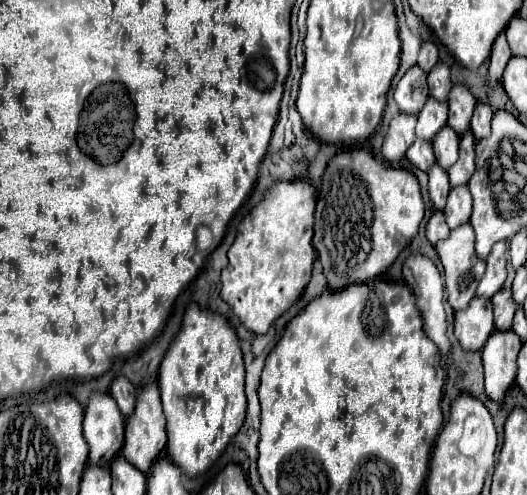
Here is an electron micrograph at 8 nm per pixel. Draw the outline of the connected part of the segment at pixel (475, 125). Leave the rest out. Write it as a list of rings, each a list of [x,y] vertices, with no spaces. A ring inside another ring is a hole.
[[[487,104],[475,106],[473,120],[471,120],[471,132],[477,140],[487,138],[491,134],[491,118],[493,118],[493,110]]]

